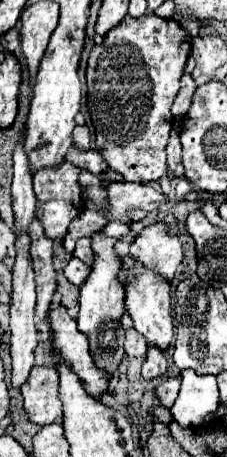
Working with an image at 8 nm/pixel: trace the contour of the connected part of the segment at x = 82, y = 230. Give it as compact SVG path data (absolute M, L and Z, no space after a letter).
M86 209L80 213L80 217L76 217L76 221L72 221L68 235L64 237L64 247L68 251L74 251L74 245L80 237L92 237L94 233L102 231L106 227L108 219L104 215L100 215L94 209Z

